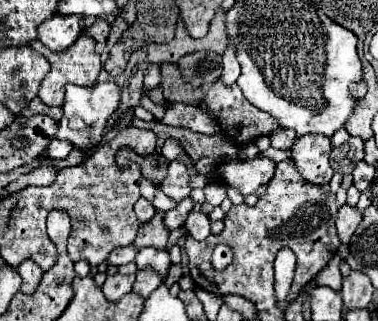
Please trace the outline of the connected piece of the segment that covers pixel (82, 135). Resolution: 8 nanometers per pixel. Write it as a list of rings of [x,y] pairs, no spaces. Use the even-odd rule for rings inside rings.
[[[97,82],[91,88],[67,84],[63,118],[59,122],[59,130],[57,130],[55,138],[71,142],[79,150],[87,150],[87,148],[97,146],[97,136],[99,136],[99,144],[101,144],[101,140],[105,138],[105,128],[107,128],[113,112],[119,108],[119,104],[121,104],[121,88],[115,82]],[[87,142],[89,142],[89,146],[87,146]]]

